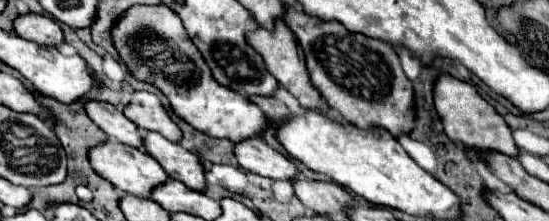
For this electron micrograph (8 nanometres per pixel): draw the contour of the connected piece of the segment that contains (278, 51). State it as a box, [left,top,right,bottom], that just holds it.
[247,18,329,110]

